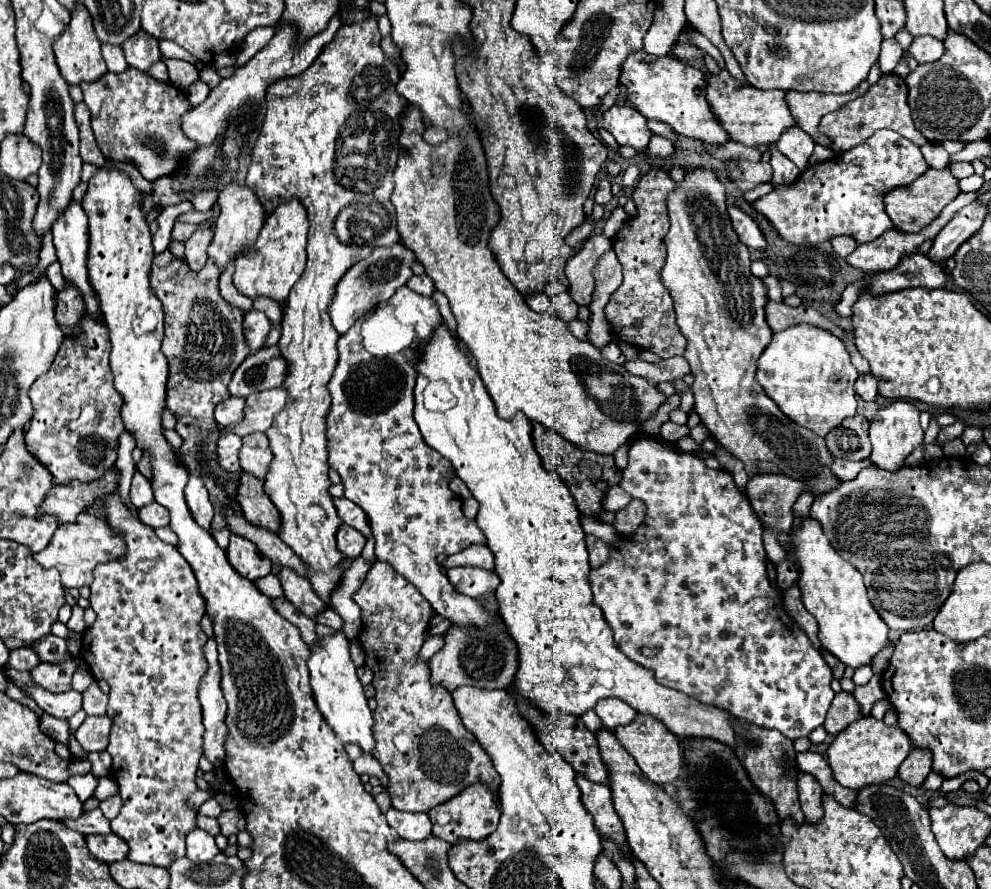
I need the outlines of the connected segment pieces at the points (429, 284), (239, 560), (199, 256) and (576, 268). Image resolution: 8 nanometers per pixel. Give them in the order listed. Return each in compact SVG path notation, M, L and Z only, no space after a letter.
M415 275L415 277L411 277L409 283L407 283L407 287L413 289L413 291L417 291L417 293L421 293L421 295L431 295L433 289L435 289L433 279L427 277L427 275Z
M231 535L231 543L227 547L227 559L237 573L241 573L243 577L247 577L251 581L269 575L271 567L273 567L269 557L261 555L257 545L253 545L245 537L237 537L237 535Z
M197 229L185 243L185 263L191 271L199 271L207 261L207 247L213 239L211 229Z
M589 237L585 245L567 261L565 275L569 279L569 295L577 305L591 303L591 295L595 291L593 269L609 247L611 241L607 237Z

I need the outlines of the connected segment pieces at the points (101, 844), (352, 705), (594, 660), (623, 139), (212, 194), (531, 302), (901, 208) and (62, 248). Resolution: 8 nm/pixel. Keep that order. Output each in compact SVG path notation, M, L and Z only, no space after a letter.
M109 833L109 835L89 835L87 837L87 847L99 861L105 861L105 863L125 861L127 855L129 855L129 847L115 833Z
M335 633L333 637L321 637L321 641L311 649L309 657L309 671L311 671L311 689L313 699L325 717L325 721L333 727L337 739L343 745L355 743L361 747L363 753L371 755L375 749L373 737L373 713L369 709L367 697L363 693L363 685L357 677L357 667L349 657L349 641L343 633Z
M445 323L435 331L433 341L427 345L421 361L417 363L415 421L421 429L423 439L447 461L451 461L457 477L465 481L473 497L479 501L479 513L475 521L487 537L487 547L495 555L493 571L501 577L501 585L497 587L495 597L501 617L519 649L519 669L515 675L517 693L527 697L545 713L571 713L577 717L587 709L593 709L599 699L617 697L631 705L635 711L659 719L679 739L711 737L735 747L735 731L729 723L727 711L713 705L703 705L681 691L659 685L651 671L627 659L617 649L613 633L607 627L601 609L593 603L585 531L581 529L577 505L567 485L541 465L541 459L533 449L533 423L527 417L523 417L521 413L517 413L517 419L513 421L503 421L501 417L497 417L493 399L489 397L483 381L477 377L477 371L459 351L455 337L447 331Z
M613 105L603 115L603 127L617 139L619 145L629 145L643 151L653 137L647 119L631 105Z
M201 191L201 193L195 193L195 195L187 195L187 199L195 207L211 207L217 201L217 191Z
M545 293L527 299L527 305L537 313L551 313L551 299Z
M945 167L945 169L927 169L925 175L921 175L917 181L913 181L913 185L907 185L901 189L891 189L891 193L883 197L883 201L885 201L885 211L889 213L889 217L897 229L901 229L905 233L919 233L919 229L929 225L941 213L941 209L947 203L951 203L959 193L961 193L959 179L953 177L949 167Z
M71 203L67 207L67 211L63 213L63 217L53 225L53 243L57 249L57 257L61 263L61 271L65 281L69 281L71 285L77 285L77 289L81 289L81 295L85 297L85 313L97 321L103 323L103 313L101 307L97 305L97 297L93 293L93 287L89 285L89 277L87 277L87 253L89 253L89 229L87 229L87 217L85 211L79 203Z

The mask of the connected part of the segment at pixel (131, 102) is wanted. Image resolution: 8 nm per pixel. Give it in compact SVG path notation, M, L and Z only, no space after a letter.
M129 67L123 73L105 73L99 81L81 83L85 103L91 111L91 127L101 153L113 161L131 161L147 181L155 181L163 175L171 175L183 155L195 147L181 131L181 115L191 109L185 91L177 89L173 83L163 83L147 75L145 71Z

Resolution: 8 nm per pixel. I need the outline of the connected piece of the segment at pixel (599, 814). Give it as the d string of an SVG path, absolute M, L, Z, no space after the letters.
M577 773L577 785L581 789L581 795L585 797L585 809L591 813L599 833L611 837L625 853L625 847L623 847L625 829L623 829L623 823L613 809L613 799L611 799L609 787L607 785L597 785L595 781L589 781L587 777L581 777L581 773Z

